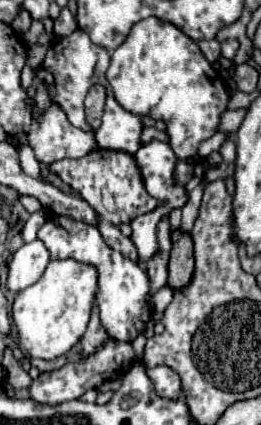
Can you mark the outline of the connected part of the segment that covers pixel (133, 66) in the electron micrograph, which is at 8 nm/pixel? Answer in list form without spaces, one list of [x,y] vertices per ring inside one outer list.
[[[158,17],[142,19],[132,27],[128,39],[116,51],[112,51],[112,61],[110,61],[106,77],[114,89],[114,97],[126,111],[142,115],[142,117],[150,115],[156,121],[166,123],[166,127],[168,127],[166,131],[170,135],[170,147],[174,149],[178,159],[186,159],[190,163],[200,161],[198,145],[218,131],[220,115],[228,107],[228,93],[226,93],[224,83],[218,77],[216,69],[204,59],[202,51],[190,37],[186,37],[172,23],[166,23]]]

